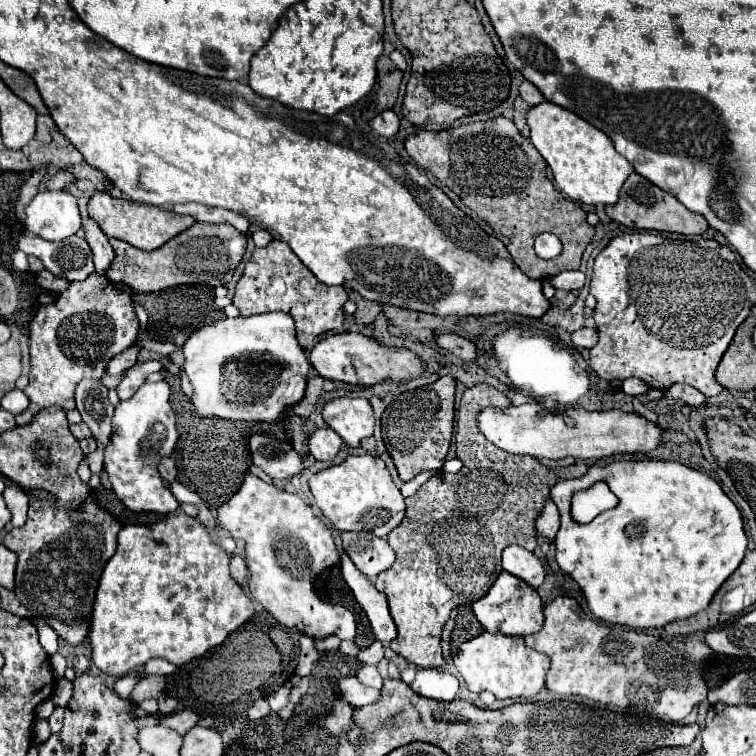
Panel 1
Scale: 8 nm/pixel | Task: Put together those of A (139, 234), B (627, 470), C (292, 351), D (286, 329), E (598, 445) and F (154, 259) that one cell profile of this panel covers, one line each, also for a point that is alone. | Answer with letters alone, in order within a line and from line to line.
A
B
C D
E
F

